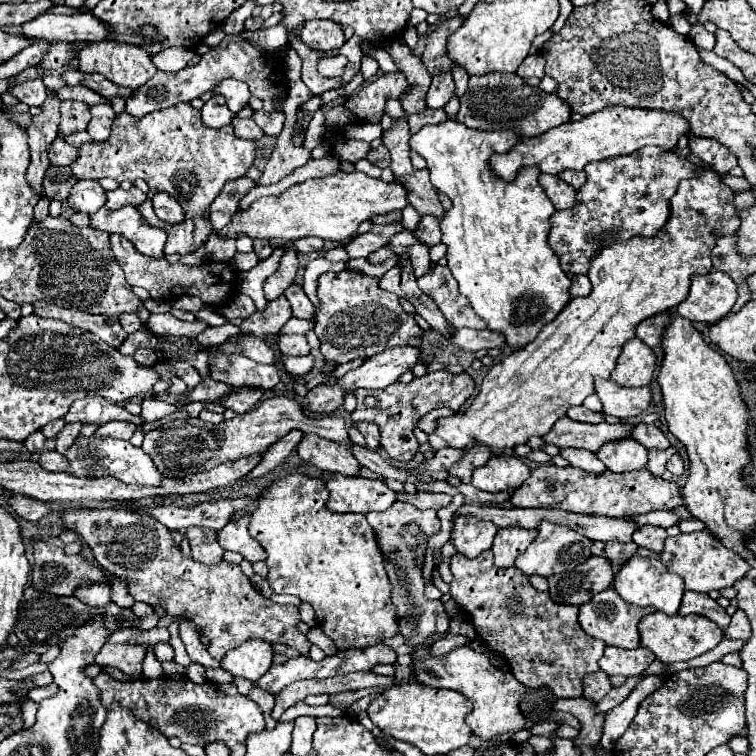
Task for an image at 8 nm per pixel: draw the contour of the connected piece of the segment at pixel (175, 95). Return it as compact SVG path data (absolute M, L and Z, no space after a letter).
M225 35L225 39L221 41L221 45L213 47L211 51L207 51L205 55L201 55L201 61L193 67L185 67L179 73L163 73L157 71L155 77L145 83L143 87L135 89L133 97L129 97L125 111L129 111L133 117L143 117L151 111L163 109L163 107L173 107L181 101L189 103L195 97L201 97L207 91L213 91L213 87L217 87L221 81L225 79L239 79L245 81L253 93L253 97L259 97L267 111L277 111L281 109L283 101L287 99L287 75L283 73L283 67L279 65L279 69L269 67L269 63L275 61L275 55L267 55L265 51L257 49L255 45L251 45L247 39L243 39L241 35Z

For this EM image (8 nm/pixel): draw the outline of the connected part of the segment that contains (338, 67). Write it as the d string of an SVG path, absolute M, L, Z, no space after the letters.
M335 55L335 57L325 57L319 61L319 73L327 75L327 77L341 77L343 69L345 69L347 59L343 55Z

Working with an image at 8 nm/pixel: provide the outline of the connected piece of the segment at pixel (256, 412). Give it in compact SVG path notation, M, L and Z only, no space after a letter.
M271 397L261 402L255 409L243 415L235 415L231 421L223 421L219 425L209 425L203 423L201 419L177 419L169 425L145 433L141 449L153 459L155 467L163 475L185 477L195 471L213 469L229 459L239 459L253 453L265 453L275 441L282 439L291 429L299 429L306 434L313 432L313 424L314 419L301 411L297 399Z

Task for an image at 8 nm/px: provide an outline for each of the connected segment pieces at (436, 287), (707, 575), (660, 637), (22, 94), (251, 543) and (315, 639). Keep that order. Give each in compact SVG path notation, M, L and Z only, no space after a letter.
M435 265L427 275L417 279L417 285L421 291L425 291L433 301L439 305L445 319L455 327L469 327L469 329L485 329L485 321L473 313L473 307L465 297L457 293L457 281L453 281L453 275L447 267Z
M707 529L697 533L679 533L677 537L667 537L665 551L661 553L661 563L671 571L683 577L685 589L709 593L711 589L731 587L739 577L743 577L751 567L735 551L723 547Z
M661 611L645 615L639 621L639 633L641 633L641 645L645 649L651 649L661 663L689 661L693 657L699 657L699 655L711 651L723 639L723 631L711 619L707 619L703 615L685 615L685 617L683 615L675 615L675 617L667 617Z
M39 77L33 81L25 81L21 85L15 85L11 89L11 95L17 97L21 103L27 103L29 107L41 107L43 101L47 99L47 89Z
M243 517L239 519L237 523L229 523L225 525L221 531L219 531L219 545L227 551L237 551L241 553L247 561L255 563L255 561L265 561L267 559L267 553L265 549L249 535L247 531L247 525L249 525L249 517Z
M311 627L309 633L307 633L307 639L311 641L311 645L317 645L319 649L325 651L325 655L335 655L337 653L337 647L333 645L333 641L321 631L321 627Z

